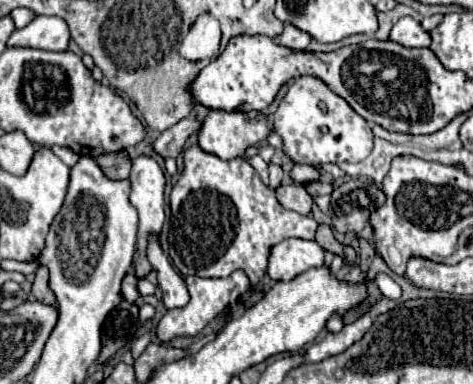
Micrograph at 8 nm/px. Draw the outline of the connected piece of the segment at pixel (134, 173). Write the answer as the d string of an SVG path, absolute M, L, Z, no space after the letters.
M139 155L137 159L133 159L131 163L131 205L137 209L139 213L139 235L137 235L137 249L139 249L139 263L137 263L137 277L145 277L151 271L151 265L145 257L145 247L147 247L147 233L155 231L159 233L165 221L163 209L165 209L165 175L163 169L159 167L159 163L151 157L151 155Z

